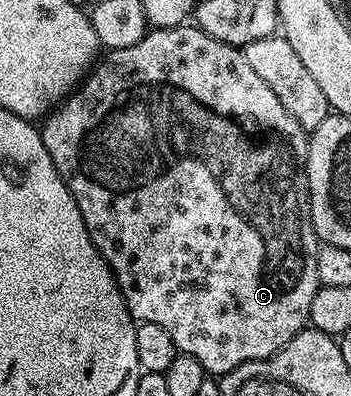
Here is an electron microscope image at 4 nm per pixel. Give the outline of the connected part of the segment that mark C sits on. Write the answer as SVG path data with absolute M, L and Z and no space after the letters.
M195 25L157 27L149 30L148 34L142 37L142 41L138 41L138 45L129 45L126 49L108 51L103 58L106 61L106 65L100 67L99 74L95 74L95 78L92 78L92 82L84 87L82 94L68 95L68 97L43 120L42 126L40 127L40 136L46 145L46 153L50 153L50 161L54 161L54 169L58 169L62 181L66 181L66 185L70 189L70 193L82 213L82 221L90 233L90 241L94 241L98 253L106 260L109 269L112 270L112 276L115 277L116 284L120 287L121 293L124 294L124 300L130 309L132 318L135 319L137 323L162 325L162 329L166 329L166 333L170 333L170 337L174 340L177 352L182 355L194 357L194 361L198 361L198 365L202 365L204 372L212 377L225 375L234 369L238 369L238 365L265 359L274 353L278 353L278 349L285 347L298 332L305 330L305 328L309 326L308 314L310 313L310 301L314 301L314 293L322 286L320 278L318 277L318 249L322 244L320 238L314 233L314 225L310 217L310 205L308 204L306 161L308 160L309 132L304 131L302 125L298 125L298 121L294 121L294 117L290 117L290 113L286 113L282 101L278 101L277 95L266 86L266 81L262 81L262 77L258 77L258 73L254 73L254 68L246 61L246 57L241 48L231 47L229 43L218 41Z

